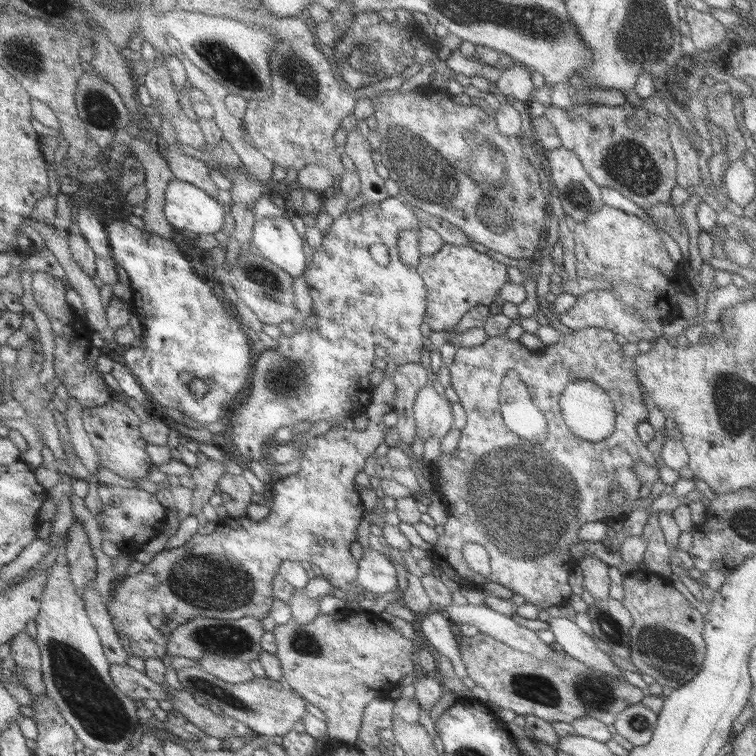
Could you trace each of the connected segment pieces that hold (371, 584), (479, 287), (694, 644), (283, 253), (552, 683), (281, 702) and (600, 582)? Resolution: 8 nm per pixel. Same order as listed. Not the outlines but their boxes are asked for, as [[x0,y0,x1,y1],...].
[[358,545,396,596],[416,243,509,332],[621,568,706,689],[253,218,308,277],[458,633,646,726],[179,666,308,740],[577,555,610,601]]

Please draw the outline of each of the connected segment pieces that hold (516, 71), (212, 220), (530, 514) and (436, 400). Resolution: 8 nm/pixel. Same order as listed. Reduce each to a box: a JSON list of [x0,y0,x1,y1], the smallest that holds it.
[[495,63,534,103],[167,178,228,237],[429,327,656,608],[414,385,453,439]]

